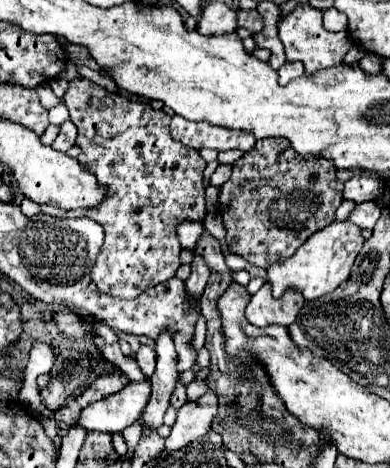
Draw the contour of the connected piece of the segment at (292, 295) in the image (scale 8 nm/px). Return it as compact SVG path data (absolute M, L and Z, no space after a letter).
M262 285L262 289L252 295L246 307L246 319L256 327L268 325L284 325L288 327L300 313L304 305L304 297L298 291L286 291L282 299L272 297L270 285Z

